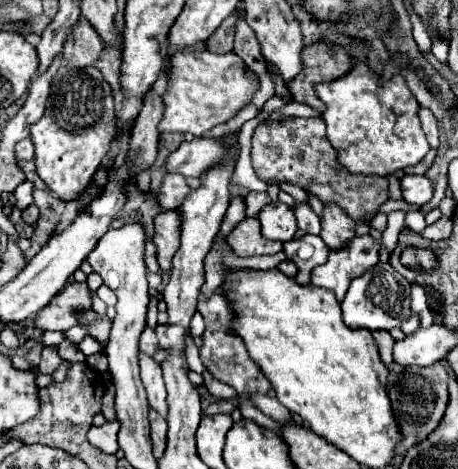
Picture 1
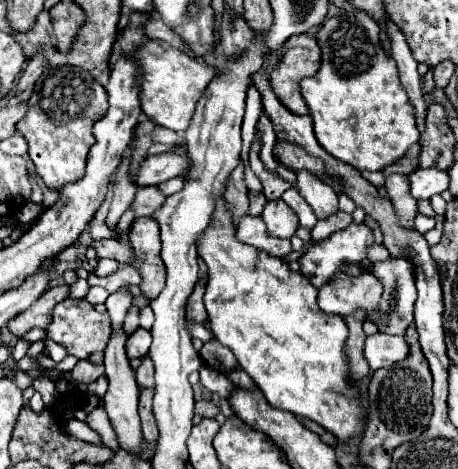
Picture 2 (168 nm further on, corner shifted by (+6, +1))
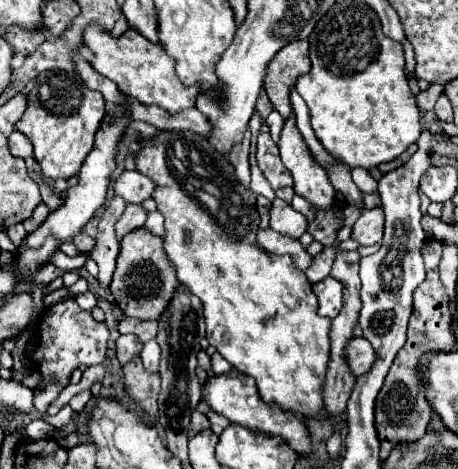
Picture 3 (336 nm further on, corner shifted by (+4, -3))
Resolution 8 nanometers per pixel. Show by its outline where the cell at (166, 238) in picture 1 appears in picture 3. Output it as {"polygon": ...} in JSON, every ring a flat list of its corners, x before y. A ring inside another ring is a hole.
{"polygon":[[140,227,136,231,130,231,120,241,120,255,116,259,110,291,116,297,116,305,122,309,124,315,136,319,160,319,178,285,180,283,176,279,172,263,162,249,160,237]]}

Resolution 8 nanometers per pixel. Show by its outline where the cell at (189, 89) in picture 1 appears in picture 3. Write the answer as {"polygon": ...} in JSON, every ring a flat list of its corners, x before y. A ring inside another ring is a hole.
{"polygon":[[86,25,82,33,84,45,94,53,90,59,90,65,94,71,100,75,112,79,122,93,130,93,130,97,142,101,144,105,160,105,170,113,194,107,194,99,200,93,198,85,196,87,184,87,182,81,174,73,174,59,164,51,162,45,154,45,146,41,138,31,128,29,120,37,112,37,112,33,96,27,96,25]]}

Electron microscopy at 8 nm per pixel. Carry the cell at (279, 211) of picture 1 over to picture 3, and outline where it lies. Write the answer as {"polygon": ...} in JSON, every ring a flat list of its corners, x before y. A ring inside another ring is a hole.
{"polygon":[[274,199,272,207,270,207,270,227,292,239,300,239,308,227,308,221,290,203,286,203,282,199]]}

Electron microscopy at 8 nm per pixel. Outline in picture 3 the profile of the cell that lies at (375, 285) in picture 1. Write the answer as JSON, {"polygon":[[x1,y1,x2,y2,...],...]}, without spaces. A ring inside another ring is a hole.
{"polygon":[[326,277,320,283,312,285,314,295,318,297,318,315,336,317,342,307,342,283,334,277]]}

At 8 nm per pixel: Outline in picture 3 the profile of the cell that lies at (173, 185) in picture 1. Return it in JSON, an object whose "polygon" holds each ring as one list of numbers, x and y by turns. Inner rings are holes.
{"polygon":[[126,205,122,217,116,221,116,237,118,237,118,241,120,241,126,233,142,227,144,221,146,221,146,215,148,215,148,213,146,213,140,205]]}

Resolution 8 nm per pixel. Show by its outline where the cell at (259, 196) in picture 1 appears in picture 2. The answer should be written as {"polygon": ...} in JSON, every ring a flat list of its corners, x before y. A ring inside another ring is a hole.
{"polygon":[[250,193,248,197,250,197,250,209,248,209,248,213,250,215,260,215,264,205,266,205,266,197,262,193]]}

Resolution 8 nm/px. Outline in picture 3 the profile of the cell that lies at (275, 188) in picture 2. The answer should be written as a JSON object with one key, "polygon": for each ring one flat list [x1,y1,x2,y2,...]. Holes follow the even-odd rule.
{"polygon":[[262,123,260,135,258,135,258,151,256,151,256,161,264,173,264,177,270,181,272,189,280,187,292,187,292,177,290,171,282,165,278,157,278,145,270,137,270,127]]}

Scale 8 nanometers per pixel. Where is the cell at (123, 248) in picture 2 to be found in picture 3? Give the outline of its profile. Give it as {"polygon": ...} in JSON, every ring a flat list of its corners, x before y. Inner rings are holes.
{"polygon":[[84,233,74,235,72,243,74,243,74,245,76,245,76,249,78,249,78,251,82,251,82,253,86,253,86,251,90,251,90,249,94,247,94,239,92,239,92,237,88,237,88,235,84,235]]}

